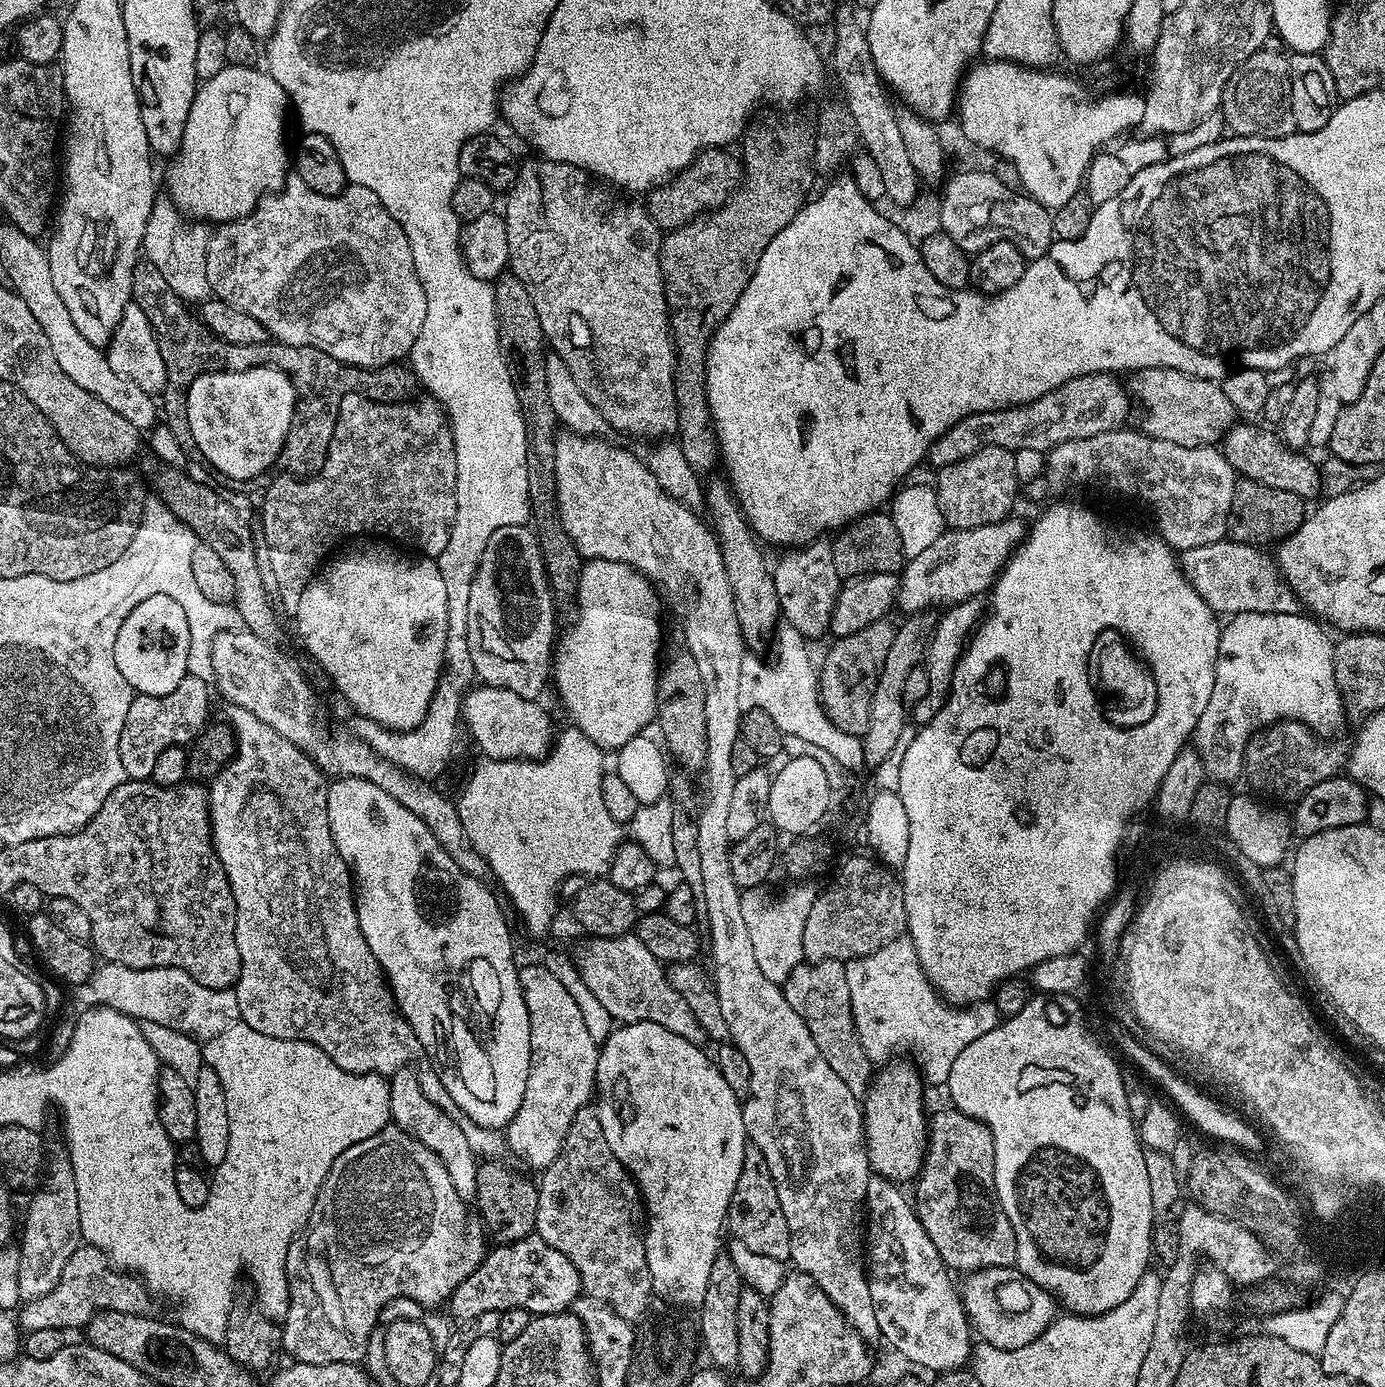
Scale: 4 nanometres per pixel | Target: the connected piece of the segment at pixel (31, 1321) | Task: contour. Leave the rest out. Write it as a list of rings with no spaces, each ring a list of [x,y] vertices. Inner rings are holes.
[[[91,1242],[81,1243],[74,1254],[70,1254],[70,1262],[62,1269],[62,1278],[58,1278],[58,1286],[50,1290],[48,1294],[42,1294],[42,1298],[29,1300],[19,1309],[18,1327],[21,1333],[27,1334],[34,1330],[50,1330],[51,1328],[83,1329],[97,1312],[121,1312],[122,1314],[143,1313],[150,1301],[150,1293],[144,1286],[143,1280],[135,1274],[129,1274],[123,1270],[117,1270],[110,1263],[102,1250],[98,1250]]]

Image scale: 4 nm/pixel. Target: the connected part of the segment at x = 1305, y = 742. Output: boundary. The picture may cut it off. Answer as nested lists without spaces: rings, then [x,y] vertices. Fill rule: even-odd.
[[[1279,720],[1276,724],[1270,724],[1266,728],[1260,729],[1259,732],[1255,732],[1254,735],[1249,736],[1248,738],[1248,745],[1246,746],[1246,750],[1244,751],[1244,770],[1243,775],[1245,777],[1248,776],[1248,784],[1250,787],[1253,788],[1256,793],[1259,794],[1261,797],[1270,798],[1268,796],[1273,796],[1276,800],[1289,800],[1289,802],[1295,802],[1300,799],[1301,796],[1305,796],[1308,791],[1314,786],[1318,786],[1318,782],[1326,782],[1331,776],[1339,776],[1341,775],[1342,769],[1345,767],[1346,764],[1346,756],[1345,753],[1342,751],[1340,752],[1339,748],[1331,744],[1328,741],[1328,738],[1318,738],[1317,733],[1313,732],[1311,728],[1306,727],[1304,724],[1299,724],[1297,720]]]

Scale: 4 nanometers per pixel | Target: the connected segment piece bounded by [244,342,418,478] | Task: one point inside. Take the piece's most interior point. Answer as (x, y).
(321, 382)

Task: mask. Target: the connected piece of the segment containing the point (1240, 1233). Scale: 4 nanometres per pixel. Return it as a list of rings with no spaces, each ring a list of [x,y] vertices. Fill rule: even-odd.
[[[1189,1203],[1188,1206],[1189,1208],[1179,1209],[1181,1212],[1180,1220],[1178,1219],[1180,1246],[1185,1253],[1201,1252],[1205,1261],[1215,1263],[1236,1286],[1239,1284],[1256,1286],[1271,1277],[1268,1275],[1275,1270],[1277,1257],[1265,1247],[1255,1233],[1245,1228],[1239,1221],[1207,1212],[1196,1203]]]

